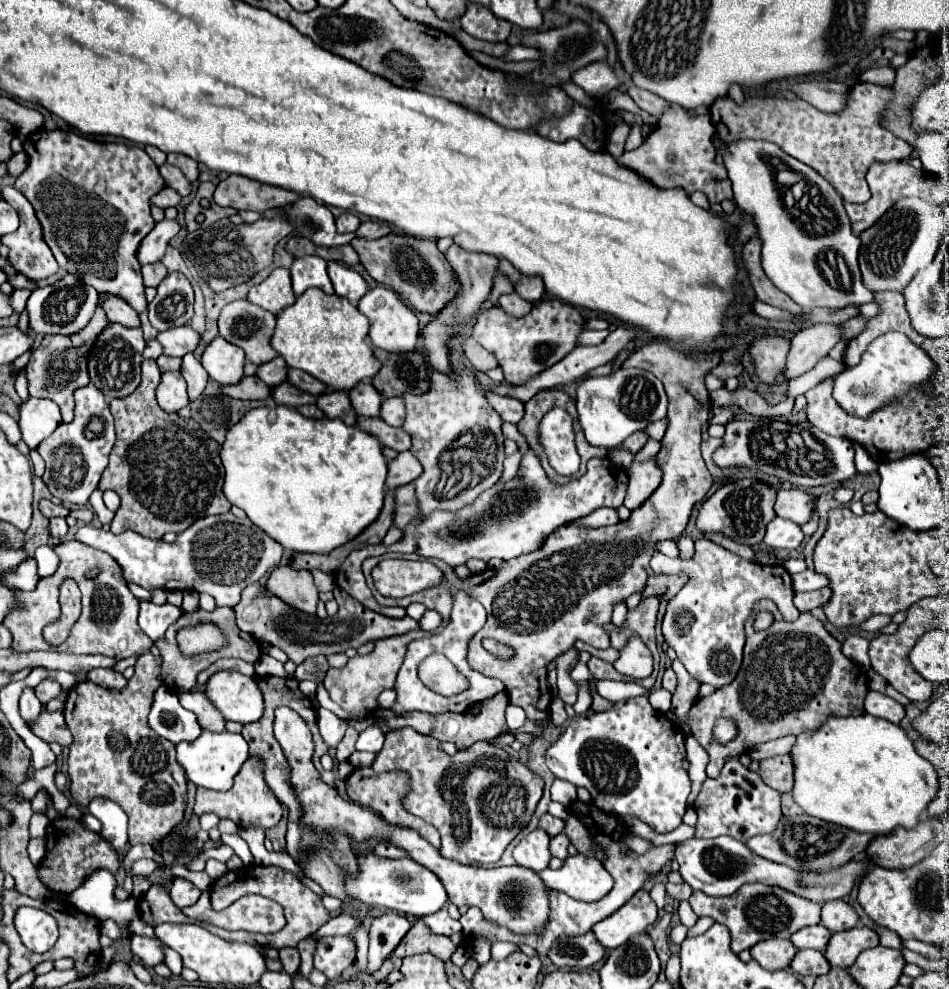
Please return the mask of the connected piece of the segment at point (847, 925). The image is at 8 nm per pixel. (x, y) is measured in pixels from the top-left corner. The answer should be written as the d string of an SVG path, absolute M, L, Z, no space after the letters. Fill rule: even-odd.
M831 900L823 904L821 910L821 924L831 930L831 932L841 932L841 930L851 930L859 924L859 916L855 910L843 902L843 900Z

